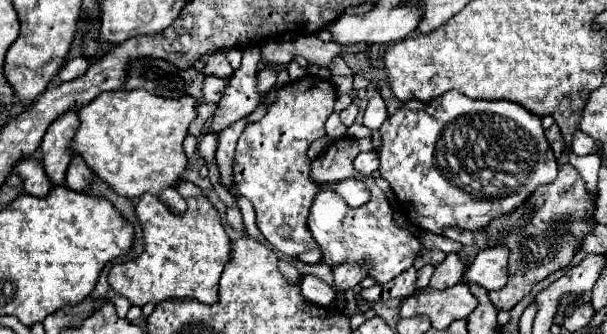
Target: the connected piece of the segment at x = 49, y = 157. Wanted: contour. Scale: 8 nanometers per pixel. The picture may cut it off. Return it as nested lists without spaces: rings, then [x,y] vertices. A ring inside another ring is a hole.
[[[69,109],[53,125],[49,125],[43,141],[41,141],[41,153],[43,153],[43,165],[47,169],[47,175],[55,185],[61,185],[65,179],[65,169],[69,167],[71,161],[71,139],[77,133],[79,127],[79,109]]]

